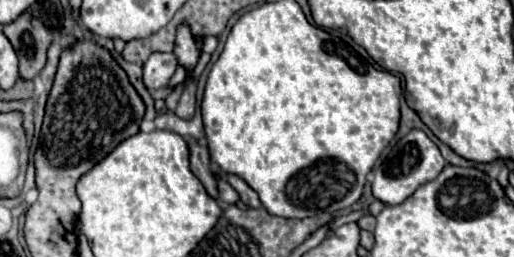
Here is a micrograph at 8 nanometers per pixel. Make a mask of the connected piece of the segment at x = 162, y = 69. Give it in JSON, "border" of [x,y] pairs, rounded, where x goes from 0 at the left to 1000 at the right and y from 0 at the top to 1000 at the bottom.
{"border":[[[294,210],[278,249],[278,327],[286,350],[309,350],[329,327],[329,304],[340,288],[344,241],[337,210]]]}

